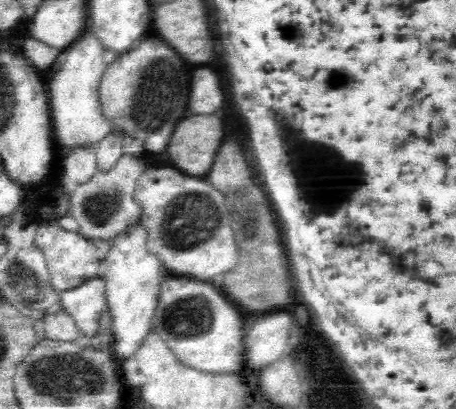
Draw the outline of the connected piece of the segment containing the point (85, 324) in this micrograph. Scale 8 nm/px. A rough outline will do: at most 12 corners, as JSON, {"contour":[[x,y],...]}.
{"contour":[[90,278],[59,295],[80,336],[95,336],[107,311],[105,281]]}

